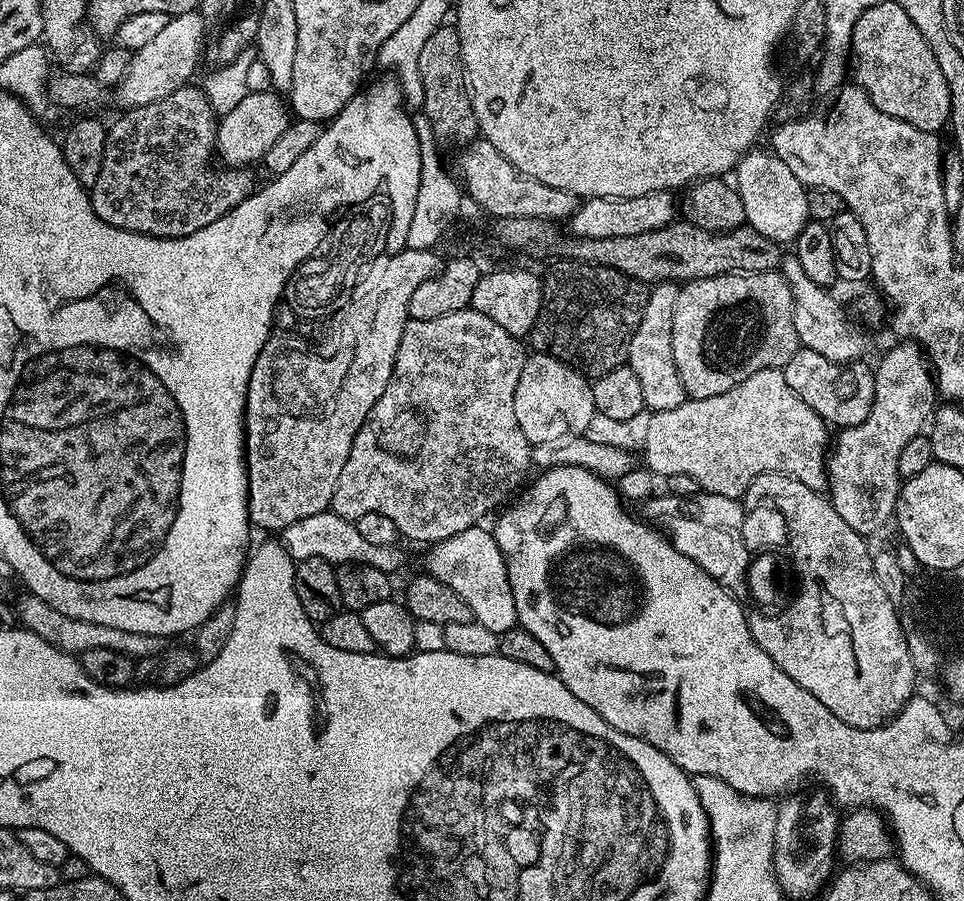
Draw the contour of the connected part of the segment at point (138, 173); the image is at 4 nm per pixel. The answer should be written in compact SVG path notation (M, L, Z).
M189 82L183 88L166 94L161 100L155 100L146 106L121 111L119 113L121 116L113 124L109 123L107 125L108 137L106 138L106 148L102 154L102 170L98 170L98 182L94 182L94 186L90 189L94 214L98 214L98 218L102 218L102 222L110 222L110 226L118 226L131 232L142 232L146 236L189 236L206 226L210 226L210 222L218 222L218 218L222 218L227 212L234 210L234 206L238 206L247 196L252 195L254 183L252 184L252 176L248 173L249 169L247 167L225 167L224 172L215 172L208 165L211 160L214 160L216 151L218 115L210 106L203 87L196 85L195 88L194 85L195 83Z

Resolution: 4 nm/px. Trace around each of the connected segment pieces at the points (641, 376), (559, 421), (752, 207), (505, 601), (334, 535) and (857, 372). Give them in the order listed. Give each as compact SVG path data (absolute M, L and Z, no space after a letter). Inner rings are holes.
M672 282L657 284L649 291L646 310L642 310L642 322L638 322L638 330L634 330L628 343L626 364L634 370L634 375L642 386L644 406L650 413L674 410L674 406L682 406L686 399L684 387L678 378L678 366L674 366L672 345L677 291L677 285Z
M531 353L519 372L514 392L518 426L534 446L550 444L568 434L581 435L596 413L591 381L576 369L544 353Z
M753 150L745 154L734 169L736 176L736 188L740 205L746 210L747 227L753 228L758 234L762 234L766 239L772 241L777 246L783 244L791 245L802 230L809 224L810 217L808 214L808 193L809 189L798 178L794 178L794 170L782 162L782 158L771 150L759 152Z
M484 526L467 528L456 536L439 540L427 549L428 557L424 564L427 575L438 582L450 586L466 606L470 606L473 617L486 630L494 630L498 634L517 627L514 594L508 581L508 567L504 555L498 550L498 544L491 531Z
M334 511L319 512L298 522L288 524L282 530L281 541L294 560L308 557L326 558L334 566L341 564L364 564L374 566L389 574L400 566L400 554L395 547L371 545L362 534L358 533L355 521L342 518Z
M802 346L794 354L794 358L786 362L782 371L790 390L794 390L794 394L798 394L798 398L802 398L802 402L806 402L806 406L813 408L824 420L835 427L837 424L837 429L853 428L866 422L874 406L876 374L864 362L836 364L825 355L818 354L818 350Z

